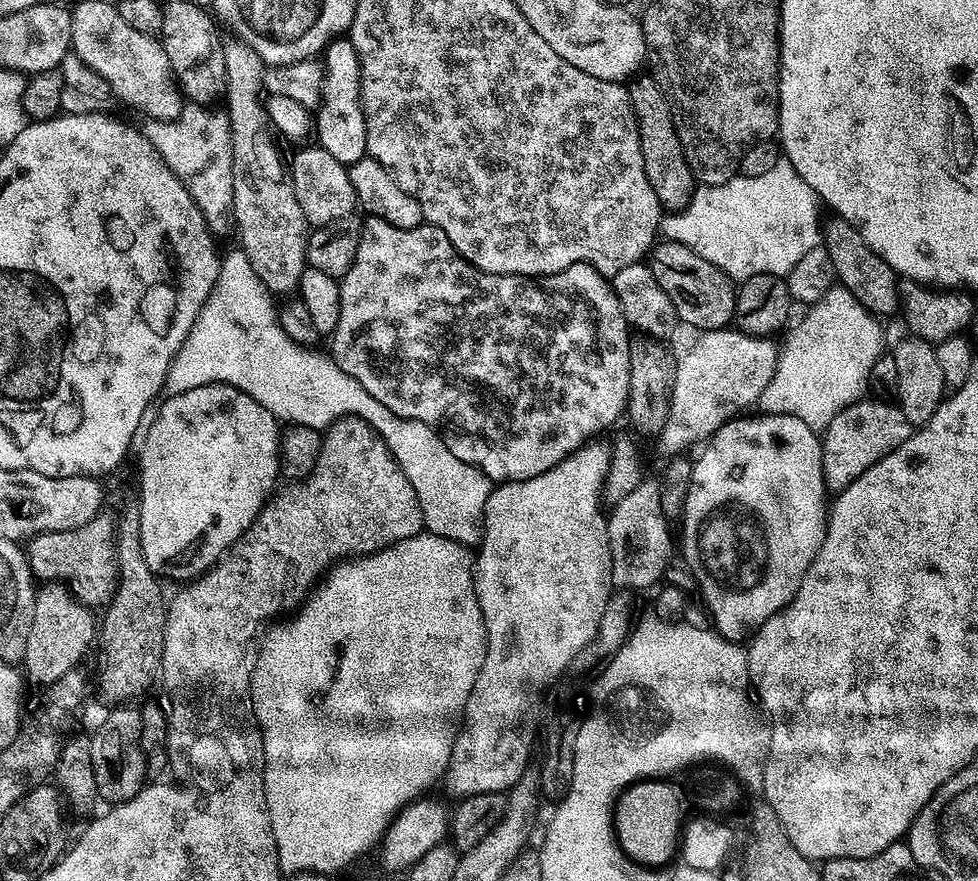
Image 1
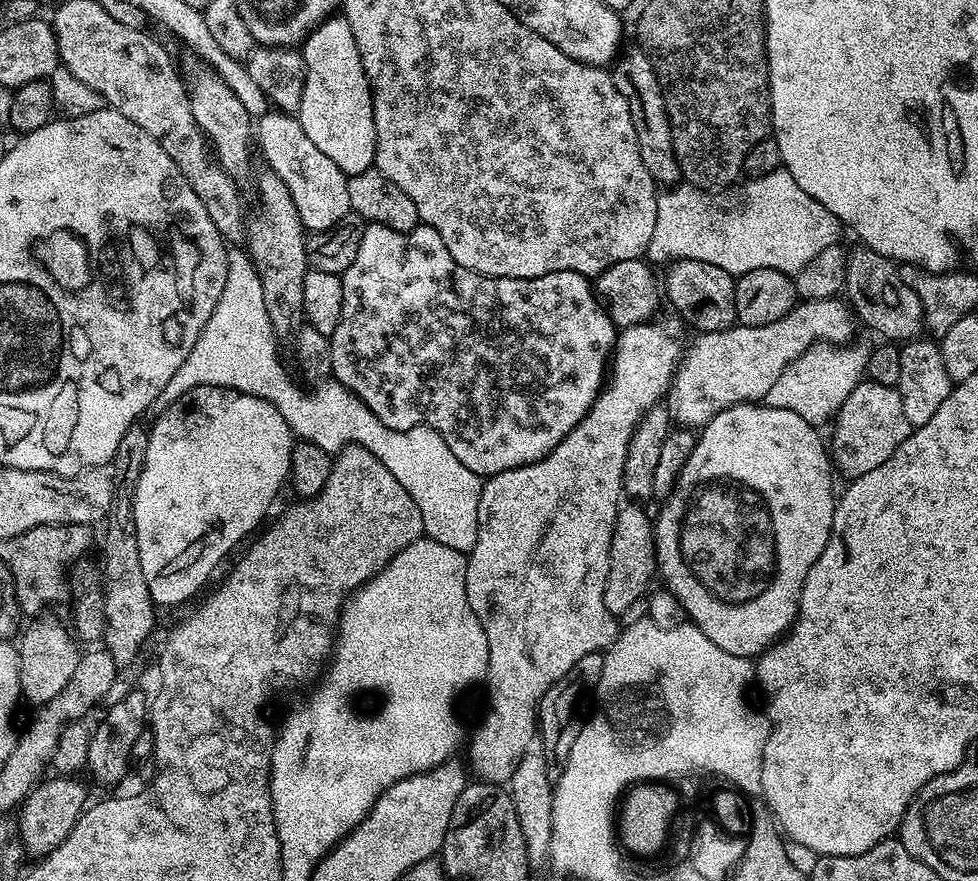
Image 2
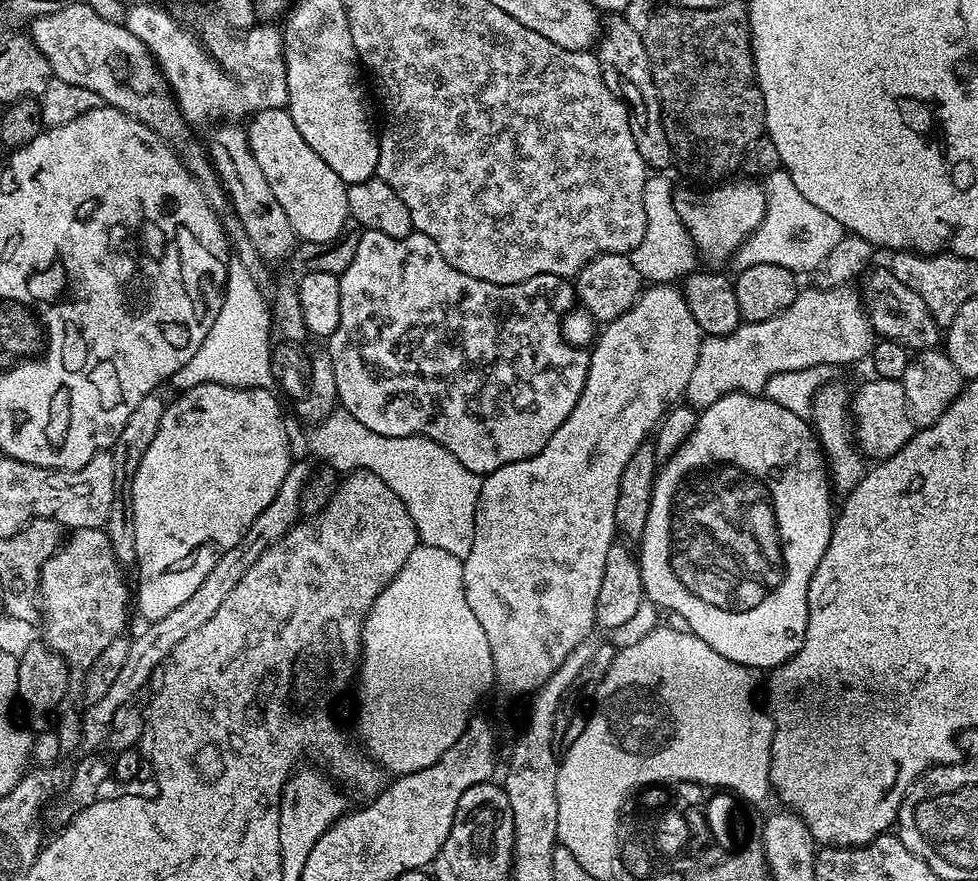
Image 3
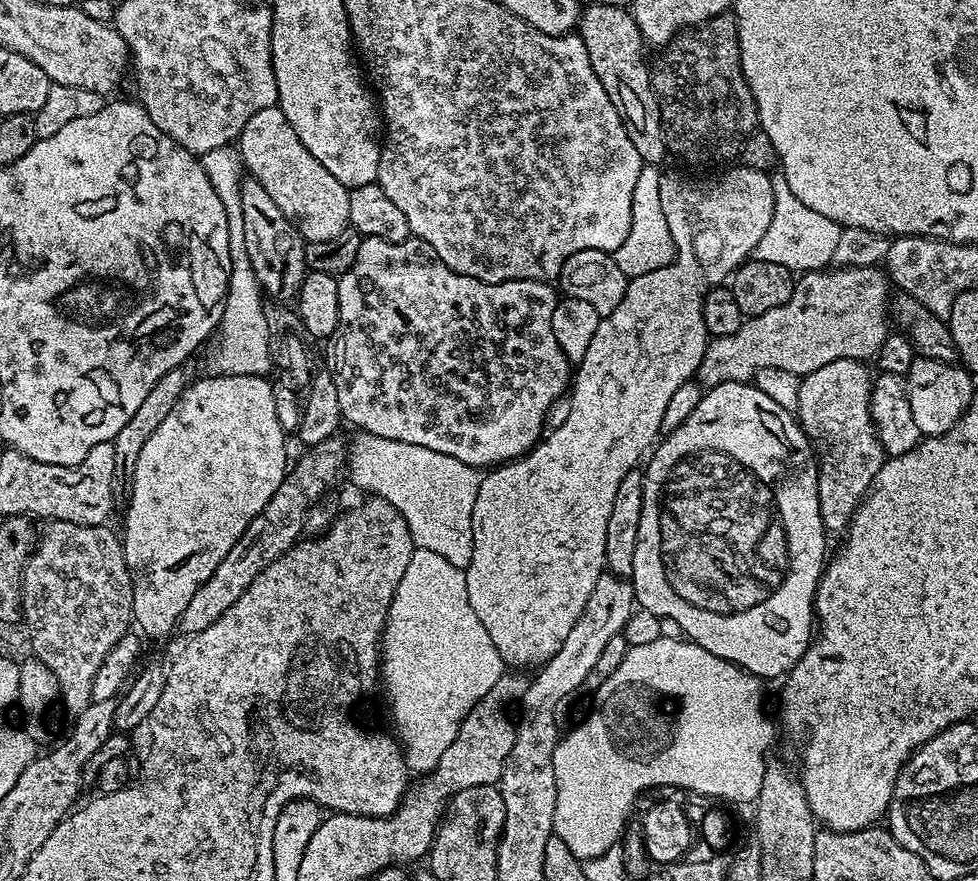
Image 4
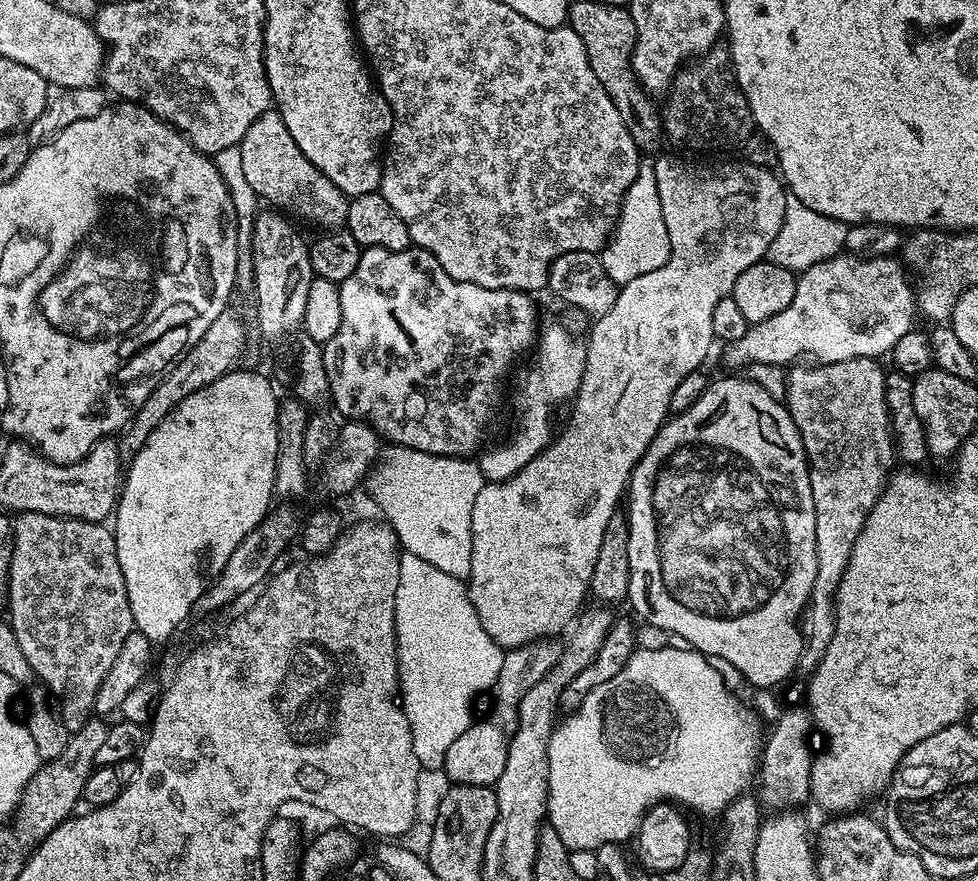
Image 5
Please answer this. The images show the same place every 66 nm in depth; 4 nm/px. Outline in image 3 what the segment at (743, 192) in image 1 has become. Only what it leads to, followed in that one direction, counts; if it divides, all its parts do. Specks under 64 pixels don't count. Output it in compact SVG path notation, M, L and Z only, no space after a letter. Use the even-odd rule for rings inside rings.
M786 171L771 172L763 177L766 194L766 214L760 225L746 237L744 243L734 253L737 269L750 266L782 266L797 274L815 272L818 262L834 250L837 242L846 235L842 225L830 214L818 210L814 202L809 202L794 186L794 178ZM649 175L642 206L646 206L646 232L642 234L642 242L632 249L630 259L634 270L638 270L641 278L648 282L676 282L693 271L692 259L697 259L698 253L692 247L688 233L684 231L684 223L672 205L674 184L667 180L667 175Z

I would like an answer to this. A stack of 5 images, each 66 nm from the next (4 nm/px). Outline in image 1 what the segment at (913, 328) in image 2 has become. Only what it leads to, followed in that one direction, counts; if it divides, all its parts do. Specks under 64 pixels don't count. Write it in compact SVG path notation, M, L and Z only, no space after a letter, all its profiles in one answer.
M839 218L833 221L829 230L828 227L826 230L826 247L830 258L834 261L837 281L846 290L850 290L854 298L858 298L858 302L867 312L871 312L877 318L892 316L898 310L900 312L902 297L896 271L882 257L874 254L870 246L866 246L862 234L858 234L858 230L854 230L850 222Z

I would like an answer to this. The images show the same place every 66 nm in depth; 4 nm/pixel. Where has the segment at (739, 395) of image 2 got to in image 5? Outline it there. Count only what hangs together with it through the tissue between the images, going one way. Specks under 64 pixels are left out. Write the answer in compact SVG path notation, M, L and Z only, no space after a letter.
M895 255L831 256L799 273L790 306L766 322L749 326L742 338L723 349L724 356L736 370L749 364L788 366L799 356L813 356L821 364L863 356L884 358L902 334L913 331L912 319L917 316L909 269Z

